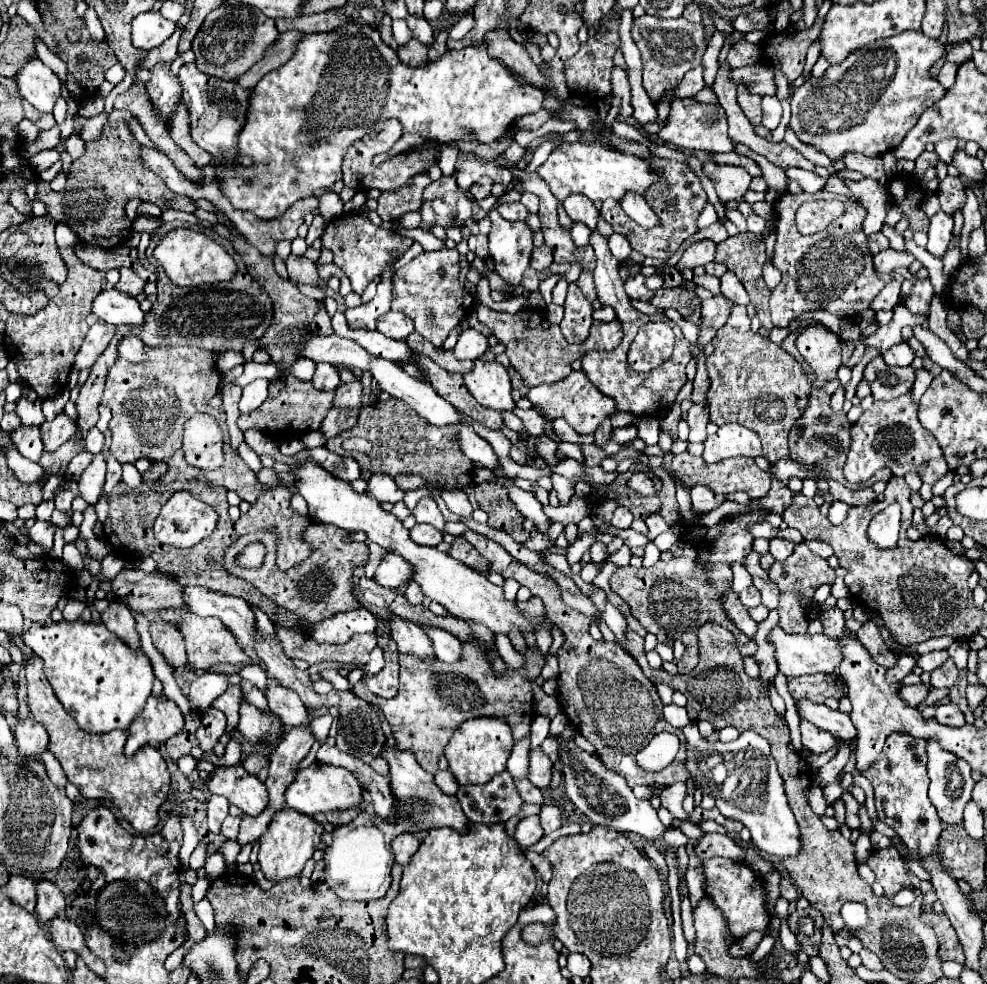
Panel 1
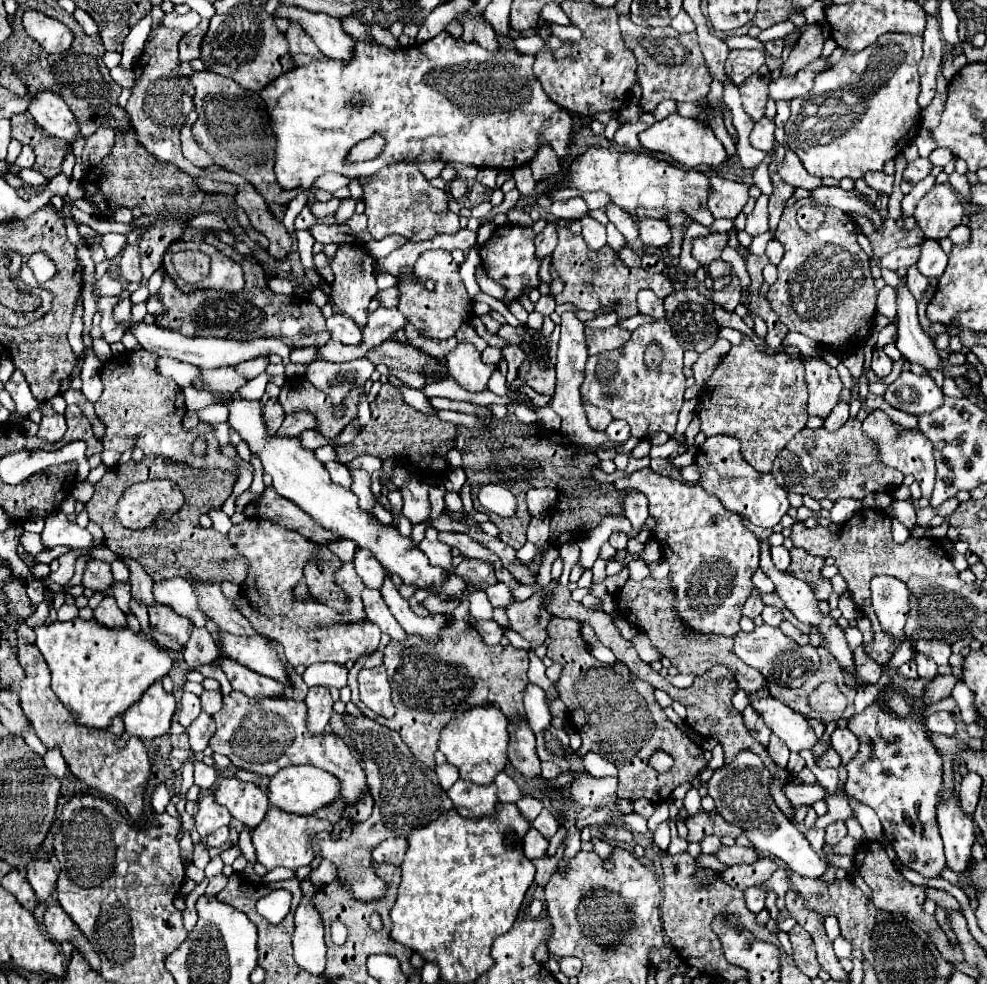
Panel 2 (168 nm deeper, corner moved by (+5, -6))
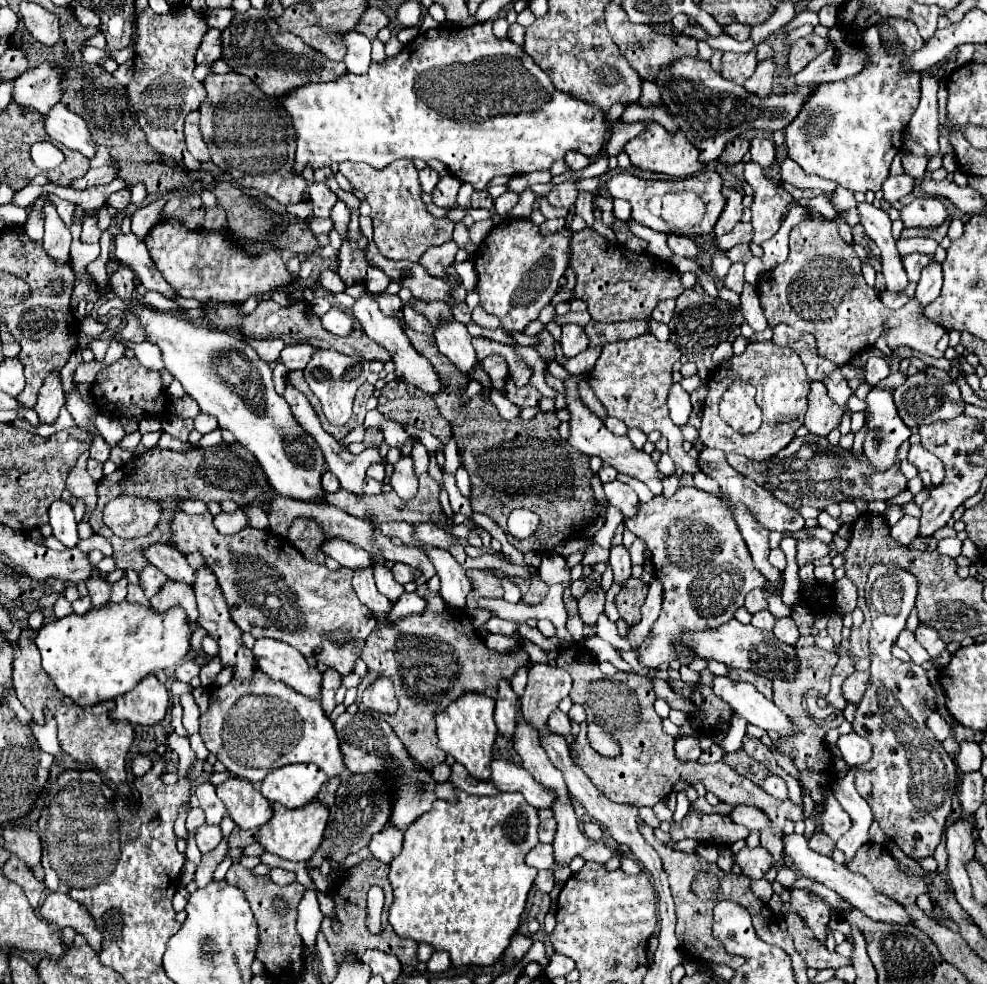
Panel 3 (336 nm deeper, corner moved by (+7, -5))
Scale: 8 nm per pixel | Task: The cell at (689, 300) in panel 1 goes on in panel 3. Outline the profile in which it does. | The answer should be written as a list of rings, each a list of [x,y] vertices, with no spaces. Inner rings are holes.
[[[685,290],[681,298],[677,298],[677,310],[673,316],[673,322],[669,322],[671,330],[671,342],[691,360],[697,364],[697,376],[703,384],[713,374],[713,360],[711,354],[717,348],[719,342],[727,340],[729,334],[745,322],[741,306],[731,306],[729,302],[721,298],[711,298],[707,294],[699,294],[695,290]]]

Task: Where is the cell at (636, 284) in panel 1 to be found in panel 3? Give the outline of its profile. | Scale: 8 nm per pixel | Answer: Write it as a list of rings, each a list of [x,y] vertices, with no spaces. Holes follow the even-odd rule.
[[[665,300],[665,302],[659,302],[659,306],[657,306],[657,310],[653,310],[651,318],[657,322],[663,322],[663,324],[669,324],[669,320],[673,318],[673,312],[675,312],[675,300]]]

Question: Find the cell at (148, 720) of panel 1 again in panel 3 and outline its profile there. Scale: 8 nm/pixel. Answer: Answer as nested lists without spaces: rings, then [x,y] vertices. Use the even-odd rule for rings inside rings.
[[[155,674],[145,676],[133,690],[115,698],[115,708],[109,712],[113,720],[129,720],[131,724],[153,726],[165,718],[169,694]]]

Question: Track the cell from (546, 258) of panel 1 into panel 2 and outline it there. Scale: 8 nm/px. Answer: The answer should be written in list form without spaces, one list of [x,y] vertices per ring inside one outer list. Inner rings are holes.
[[[549,223],[541,235],[535,237],[535,255],[537,259],[543,259],[553,253],[557,245],[557,233],[555,233],[555,223]]]

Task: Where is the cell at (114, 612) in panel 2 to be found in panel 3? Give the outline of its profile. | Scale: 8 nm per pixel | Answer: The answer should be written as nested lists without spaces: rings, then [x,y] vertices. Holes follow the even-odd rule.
[[[93,566],[93,574],[87,578],[87,590],[89,590],[89,598],[93,602],[93,606],[105,606],[109,602],[111,596],[111,586],[101,578],[99,570]]]

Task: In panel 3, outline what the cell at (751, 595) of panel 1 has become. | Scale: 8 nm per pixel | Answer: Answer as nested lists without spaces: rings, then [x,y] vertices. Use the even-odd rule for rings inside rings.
[[[757,588],[757,590],[751,590],[745,598],[745,608],[755,614],[755,612],[761,612],[767,608],[767,598],[763,594],[763,588]]]

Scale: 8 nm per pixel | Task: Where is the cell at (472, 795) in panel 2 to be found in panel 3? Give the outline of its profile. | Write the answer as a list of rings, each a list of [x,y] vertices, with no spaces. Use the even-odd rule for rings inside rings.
[[[451,782],[437,784],[437,786],[435,786],[435,794],[437,794],[437,798],[441,798],[441,800],[455,800],[455,788],[453,788]]]

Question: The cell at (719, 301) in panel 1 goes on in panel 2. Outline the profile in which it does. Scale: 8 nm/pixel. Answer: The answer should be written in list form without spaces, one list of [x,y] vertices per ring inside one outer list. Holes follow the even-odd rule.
[[[731,275],[731,285],[723,291],[713,291],[711,301],[727,311],[733,311],[741,303],[741,285],[735,275]]]

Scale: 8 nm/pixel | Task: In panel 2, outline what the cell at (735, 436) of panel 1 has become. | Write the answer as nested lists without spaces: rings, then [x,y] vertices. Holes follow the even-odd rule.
[[[731,435],[707,437],[707,441],[697,449],[695,463],[701,471],[701,479],[695,485],[703,487],[711,495],[717,495],[729,511],[747,515],[759,527],[775,527],[791,507],[787,491],[779,487],[775,475],[753,469],[741,455],[741,441]]]

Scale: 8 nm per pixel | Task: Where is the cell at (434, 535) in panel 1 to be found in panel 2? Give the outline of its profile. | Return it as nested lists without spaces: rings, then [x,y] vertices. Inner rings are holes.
[[[423,539],[419,543],[419,549],[429,557],[431,563],[443,567],[445,571],[451,571],[451,547],[447,543],[441,543],[441,541],[427,541]]]

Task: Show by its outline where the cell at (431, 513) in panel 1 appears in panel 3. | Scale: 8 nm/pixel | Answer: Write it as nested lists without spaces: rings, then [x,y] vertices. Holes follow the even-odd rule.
[[[401,454],[399,462],[393,466],[389,484],[403,500],[411,500],[417,494],[417,476],[413,472],[413,460],[409,454]]]

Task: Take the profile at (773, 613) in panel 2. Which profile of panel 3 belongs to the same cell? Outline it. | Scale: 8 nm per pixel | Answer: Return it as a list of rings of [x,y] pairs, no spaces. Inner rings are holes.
[[[781,618],[781,620],[777,620],[773,634],[775,634],[781,642],[785,642],[785,644],[789,644],[789,646],[795,646],[795,642],[799,640],[799,628],[797,628],[797,624],[795,624],[791,618]]]

